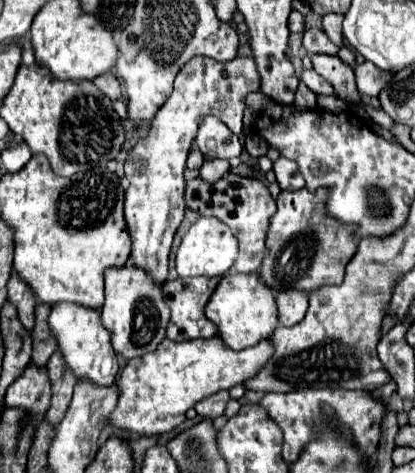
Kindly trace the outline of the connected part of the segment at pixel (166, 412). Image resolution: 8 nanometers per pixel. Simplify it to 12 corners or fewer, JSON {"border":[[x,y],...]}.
{"border":[[164,339],[116,379],[106,425],[176,429],[198,401],[250,379],[270,341]]}

